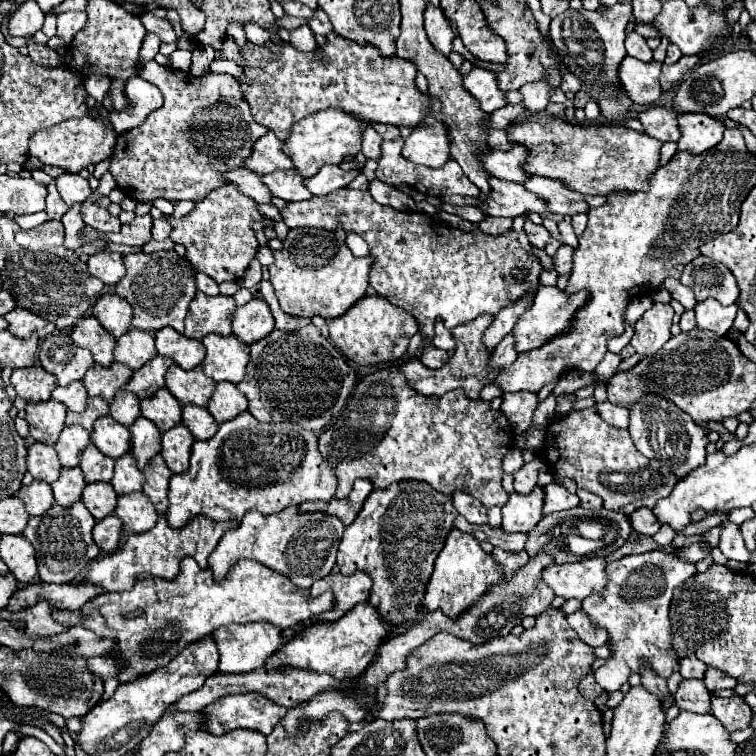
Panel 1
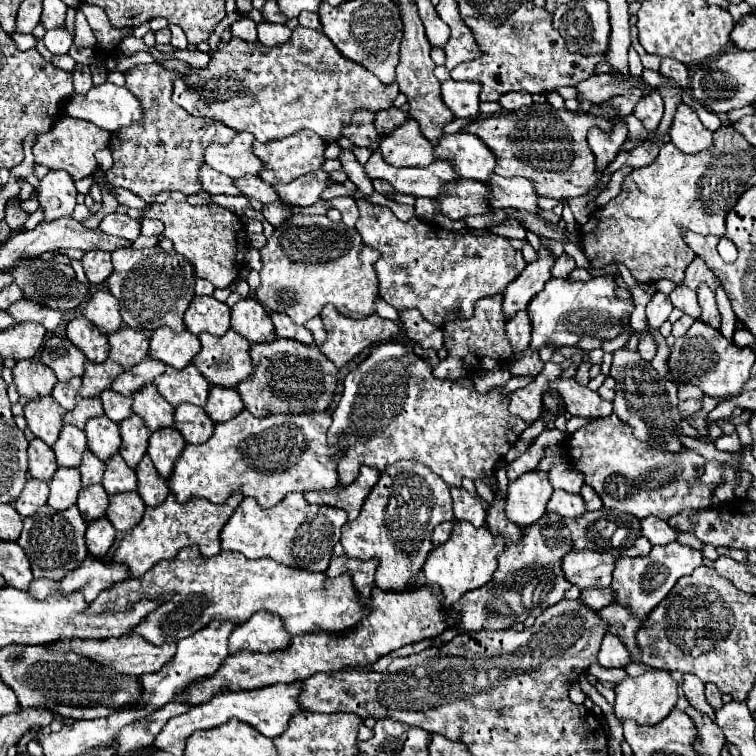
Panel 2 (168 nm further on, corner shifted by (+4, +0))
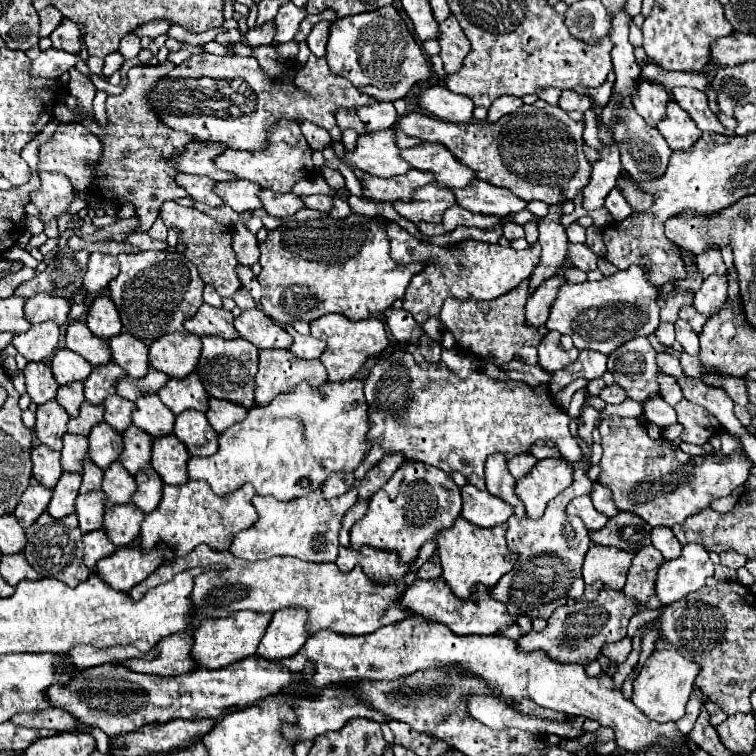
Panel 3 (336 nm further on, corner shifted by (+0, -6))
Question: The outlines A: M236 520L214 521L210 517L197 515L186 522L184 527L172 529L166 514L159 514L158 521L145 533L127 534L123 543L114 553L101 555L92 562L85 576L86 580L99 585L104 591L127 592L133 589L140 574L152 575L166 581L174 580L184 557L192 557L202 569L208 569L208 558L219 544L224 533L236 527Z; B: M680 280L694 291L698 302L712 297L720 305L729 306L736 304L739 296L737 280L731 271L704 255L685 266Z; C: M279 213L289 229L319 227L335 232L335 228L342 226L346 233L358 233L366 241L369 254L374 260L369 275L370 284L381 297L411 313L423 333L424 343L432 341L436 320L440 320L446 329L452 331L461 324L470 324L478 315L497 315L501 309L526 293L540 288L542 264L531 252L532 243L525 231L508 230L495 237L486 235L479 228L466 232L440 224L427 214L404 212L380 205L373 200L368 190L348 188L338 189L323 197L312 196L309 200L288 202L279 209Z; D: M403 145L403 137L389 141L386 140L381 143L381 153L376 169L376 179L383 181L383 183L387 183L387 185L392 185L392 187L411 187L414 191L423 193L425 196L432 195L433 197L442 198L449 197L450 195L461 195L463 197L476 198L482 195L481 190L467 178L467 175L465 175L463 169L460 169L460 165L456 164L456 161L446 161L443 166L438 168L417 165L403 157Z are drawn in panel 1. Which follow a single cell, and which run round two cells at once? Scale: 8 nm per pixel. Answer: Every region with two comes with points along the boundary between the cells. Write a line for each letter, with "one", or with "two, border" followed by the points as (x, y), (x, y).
A: one
B: one
C: one
D: one

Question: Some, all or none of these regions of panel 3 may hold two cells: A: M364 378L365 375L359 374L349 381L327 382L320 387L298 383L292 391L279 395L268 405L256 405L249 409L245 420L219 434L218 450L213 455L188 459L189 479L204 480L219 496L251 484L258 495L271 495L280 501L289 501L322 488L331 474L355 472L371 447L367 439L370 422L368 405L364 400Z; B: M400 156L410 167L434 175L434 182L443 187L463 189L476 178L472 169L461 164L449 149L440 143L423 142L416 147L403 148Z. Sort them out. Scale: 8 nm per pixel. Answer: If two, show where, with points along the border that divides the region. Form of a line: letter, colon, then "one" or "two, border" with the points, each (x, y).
A: one
B: one

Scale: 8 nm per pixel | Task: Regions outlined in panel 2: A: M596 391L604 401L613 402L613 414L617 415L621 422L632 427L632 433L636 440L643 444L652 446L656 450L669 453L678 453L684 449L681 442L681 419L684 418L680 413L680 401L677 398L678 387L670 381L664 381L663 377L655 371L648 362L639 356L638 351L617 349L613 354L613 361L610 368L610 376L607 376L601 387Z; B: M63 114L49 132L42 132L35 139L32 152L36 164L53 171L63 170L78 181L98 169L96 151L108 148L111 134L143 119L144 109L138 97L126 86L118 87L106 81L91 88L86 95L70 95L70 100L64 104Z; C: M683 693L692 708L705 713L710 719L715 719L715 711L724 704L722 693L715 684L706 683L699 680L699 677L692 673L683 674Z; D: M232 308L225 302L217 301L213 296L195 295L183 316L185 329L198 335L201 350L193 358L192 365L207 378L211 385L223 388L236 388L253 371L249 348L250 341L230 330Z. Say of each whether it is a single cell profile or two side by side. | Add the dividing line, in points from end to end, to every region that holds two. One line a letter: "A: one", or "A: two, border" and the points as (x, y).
A: two, border (609, 376), (615, 382), (613, 401)
B: two, border (64, 116), (89, 120), (111, 133)
C: two, border (704, 684), (703, 691), (706, 701), (715, 710)
D: two, border (229, 330), (220, 335), (205, 331), (198, 335)

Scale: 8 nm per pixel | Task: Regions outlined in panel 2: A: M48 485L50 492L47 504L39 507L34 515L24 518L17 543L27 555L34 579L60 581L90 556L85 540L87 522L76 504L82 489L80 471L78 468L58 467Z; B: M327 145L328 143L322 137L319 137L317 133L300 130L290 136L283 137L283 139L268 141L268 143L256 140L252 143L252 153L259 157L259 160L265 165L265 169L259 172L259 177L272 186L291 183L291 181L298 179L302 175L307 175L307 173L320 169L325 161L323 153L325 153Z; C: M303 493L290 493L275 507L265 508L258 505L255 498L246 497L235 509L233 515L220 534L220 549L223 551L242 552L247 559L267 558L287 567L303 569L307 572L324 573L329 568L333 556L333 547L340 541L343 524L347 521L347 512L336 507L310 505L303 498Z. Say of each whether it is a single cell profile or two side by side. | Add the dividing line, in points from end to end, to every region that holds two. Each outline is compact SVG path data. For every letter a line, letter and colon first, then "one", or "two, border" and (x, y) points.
A: two, border (46, 504), (56, 510), (62, 510), (73, 503), (75, 504)
B: one
C: one

